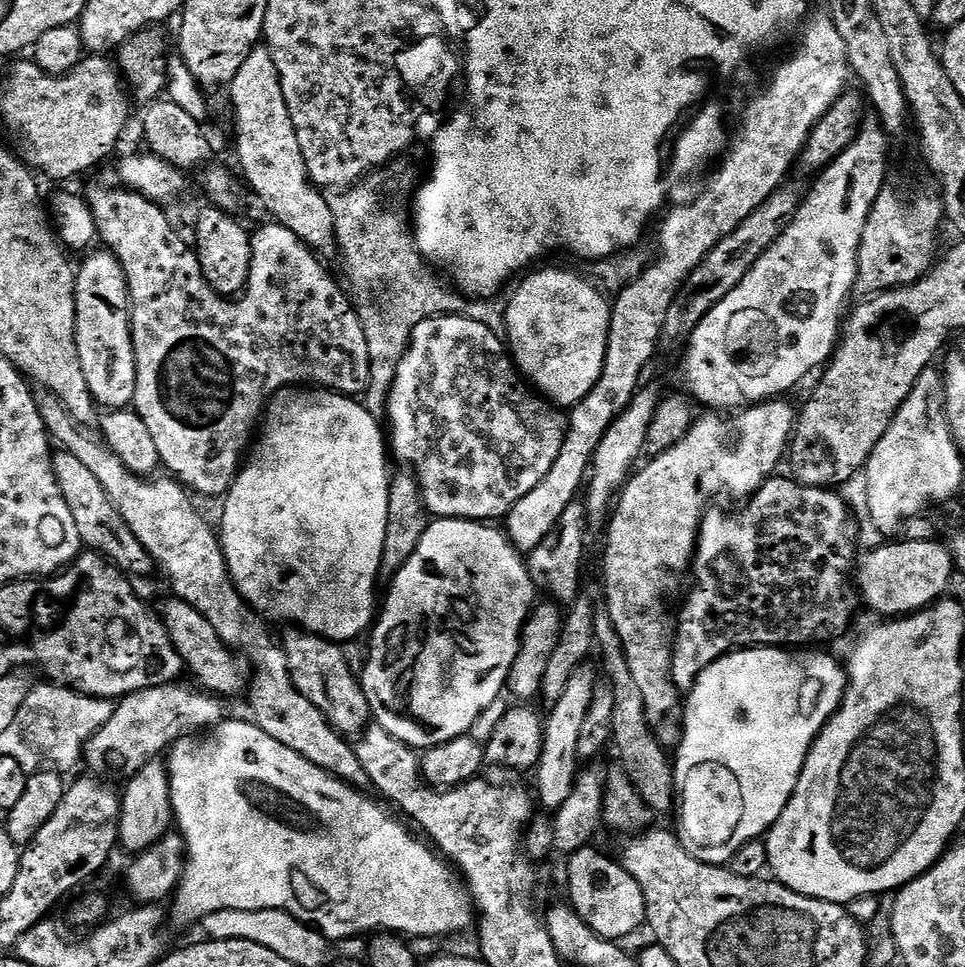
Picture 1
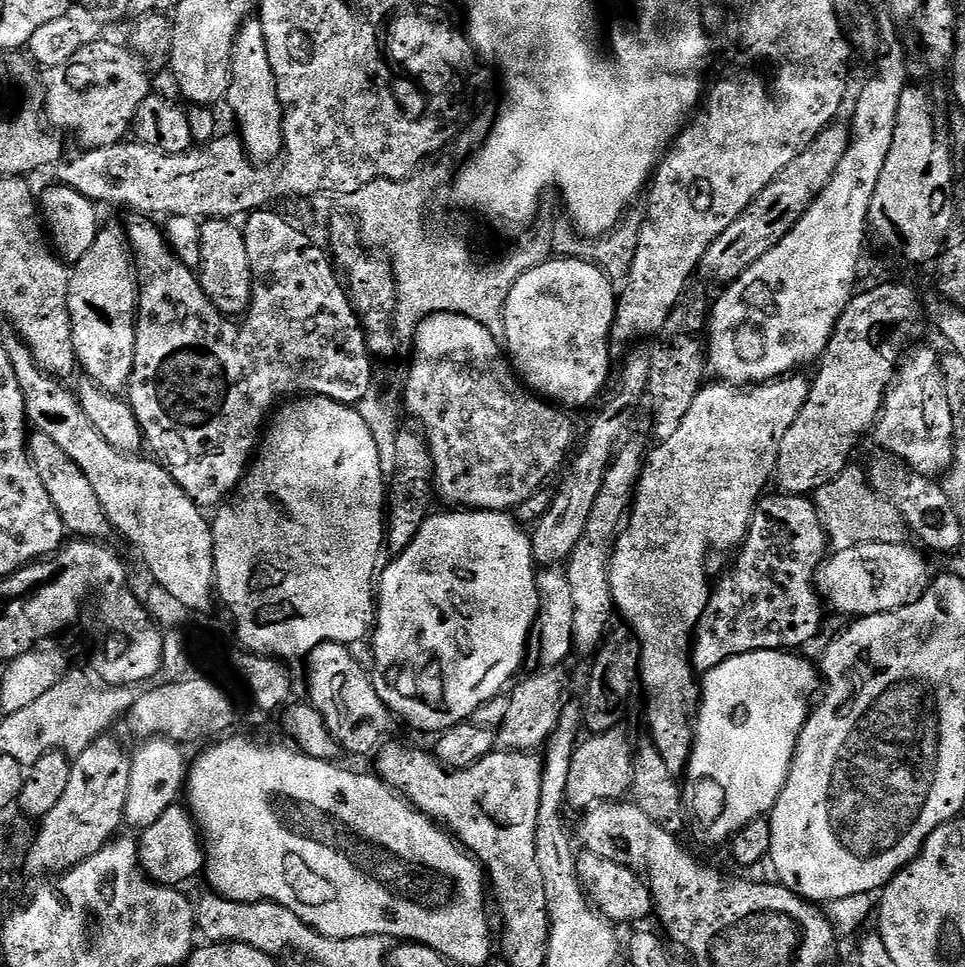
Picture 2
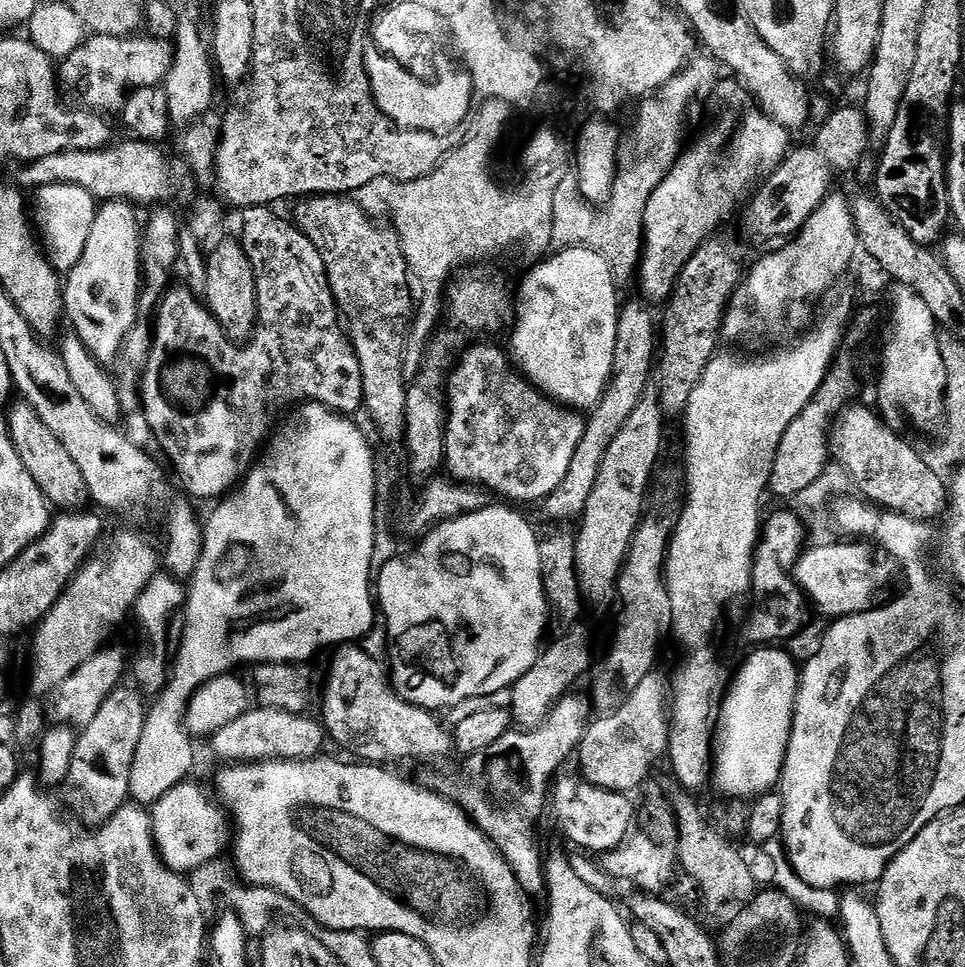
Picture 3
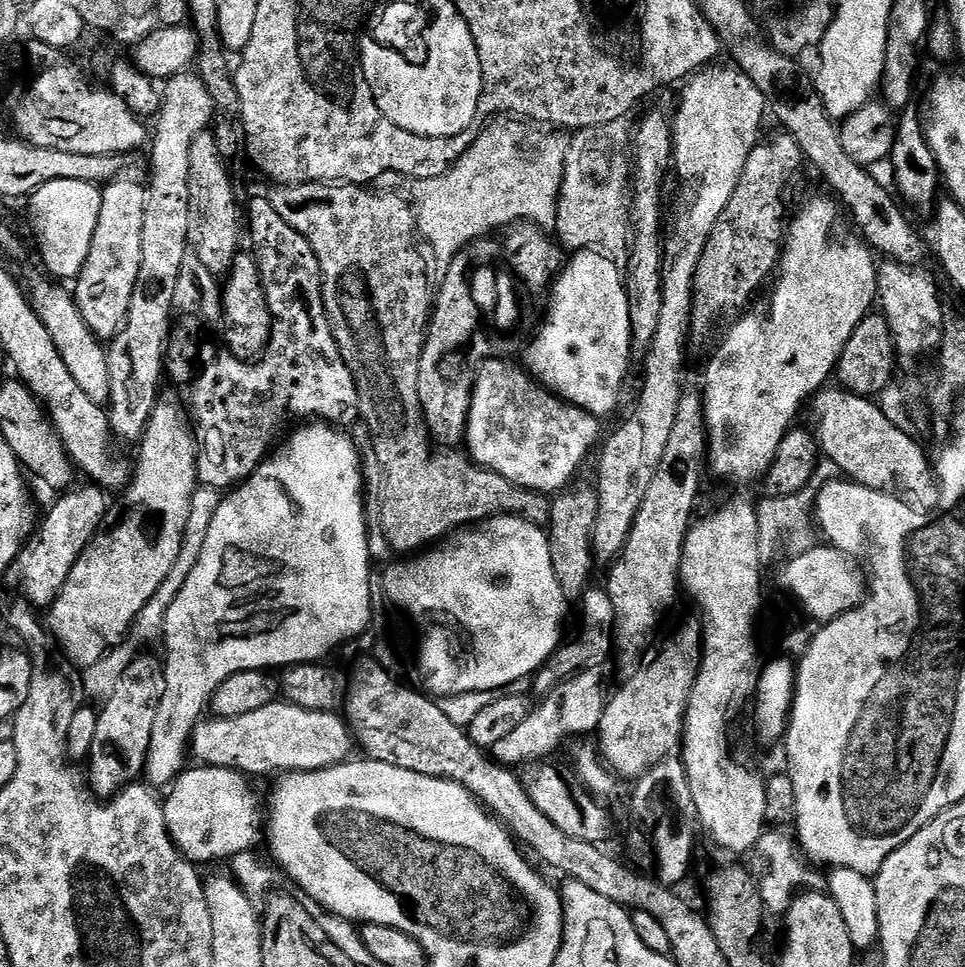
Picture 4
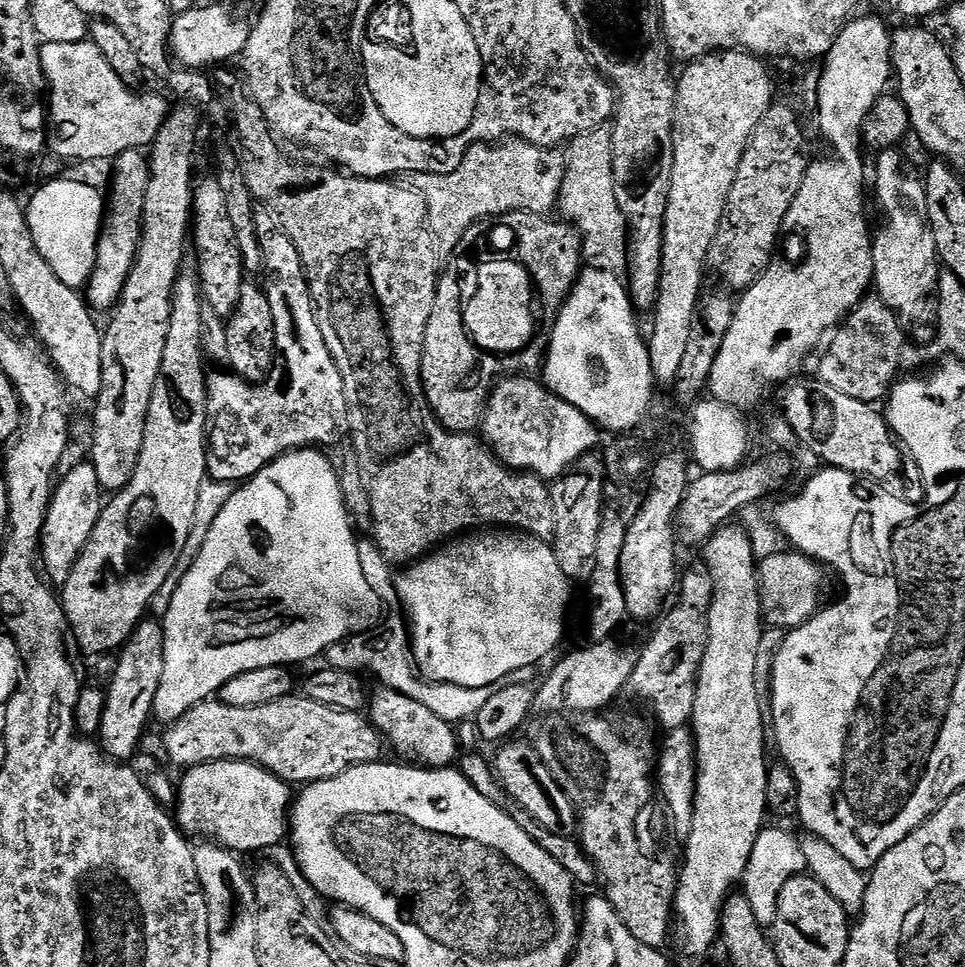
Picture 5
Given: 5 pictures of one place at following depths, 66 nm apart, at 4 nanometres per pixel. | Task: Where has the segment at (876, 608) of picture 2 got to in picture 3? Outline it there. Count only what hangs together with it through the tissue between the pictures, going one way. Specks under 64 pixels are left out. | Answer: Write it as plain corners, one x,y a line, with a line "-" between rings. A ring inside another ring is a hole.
868,542
826,543
814,546
816,548
810,552
805,551
794,568
796,582
810,601
811,607
815,611
817,608
822,615
828,616
827,618
872,611
877,603
876,595
892,580
889,557

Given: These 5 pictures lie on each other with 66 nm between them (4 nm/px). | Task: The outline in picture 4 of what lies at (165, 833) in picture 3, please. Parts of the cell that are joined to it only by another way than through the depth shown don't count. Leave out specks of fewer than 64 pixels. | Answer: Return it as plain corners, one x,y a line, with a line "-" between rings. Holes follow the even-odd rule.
207,766
195,767
196,768
189,767
187,770
181,772
180,775
172,781
166,792
166,795
168,795
168,800
165,799
163,801
166,826
168,827
170,838
174,842
174,846
187,860
192,861
192,863
197,866
203,866
203,864
208,863
210,860
223,860
223,862
228,862
231,860
232,856
236,854
242,854
244,851
253,851
253,849
257,847
255,844
258,843
259,840
261,843
262,829
266,824
266,812
262,807
262,796
260,800
259,794
256,793
250,785
248,785
251,784
249,777
245,776
242,772
236,772
233,768
209,768

